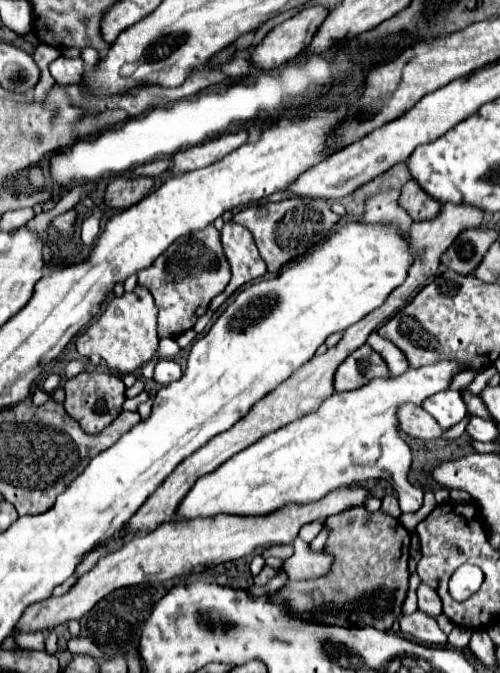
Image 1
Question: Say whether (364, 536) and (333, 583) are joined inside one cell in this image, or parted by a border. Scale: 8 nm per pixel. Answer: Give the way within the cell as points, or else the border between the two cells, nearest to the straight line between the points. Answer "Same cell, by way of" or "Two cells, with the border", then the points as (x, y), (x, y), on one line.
Same cell, by way of (340, 557)

